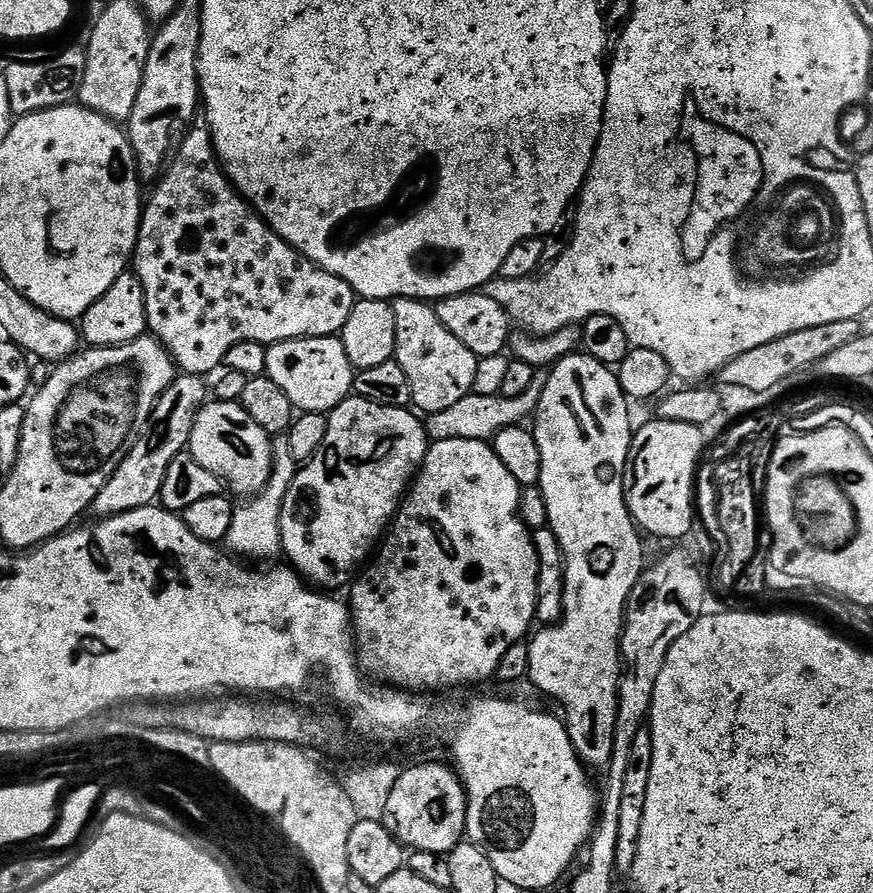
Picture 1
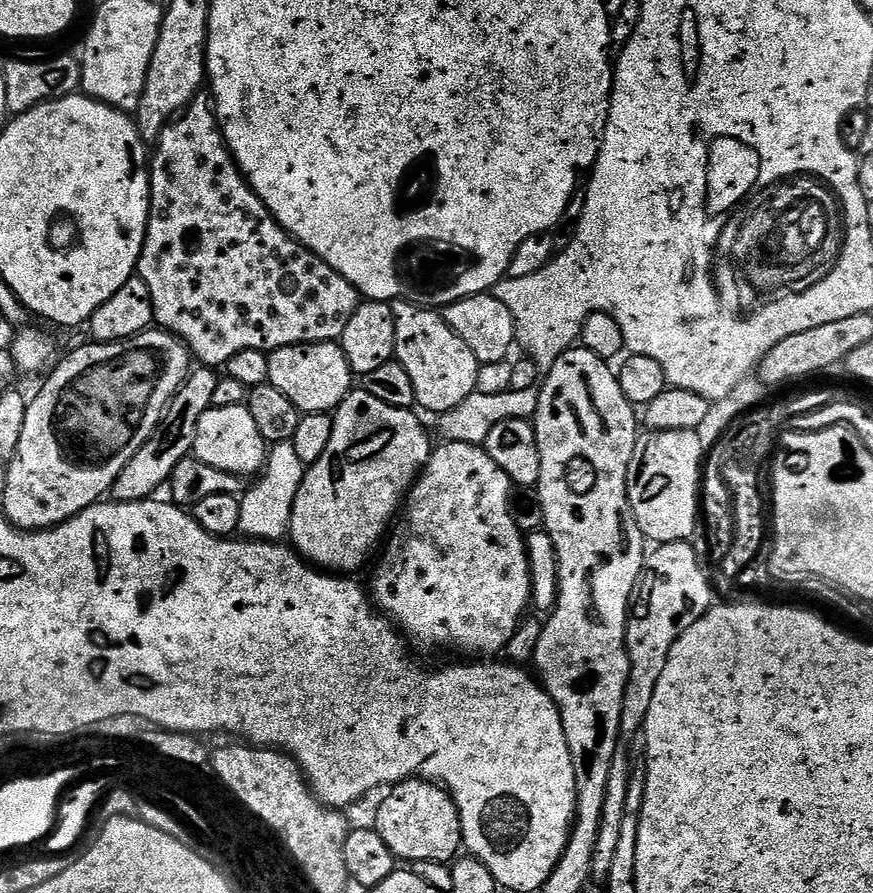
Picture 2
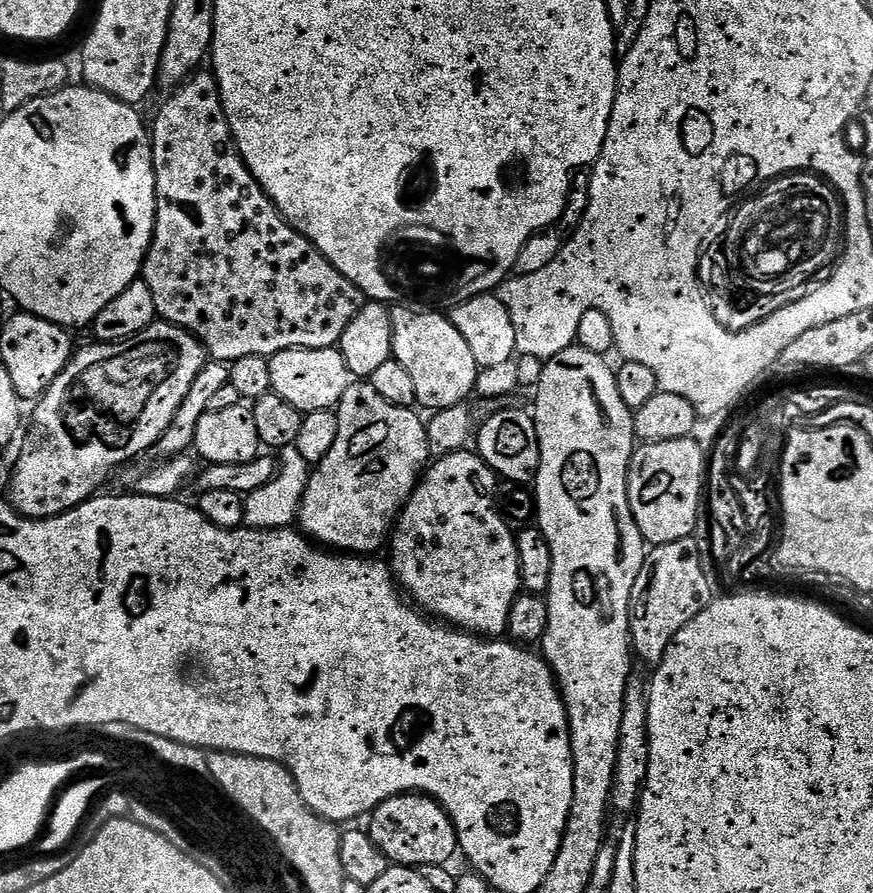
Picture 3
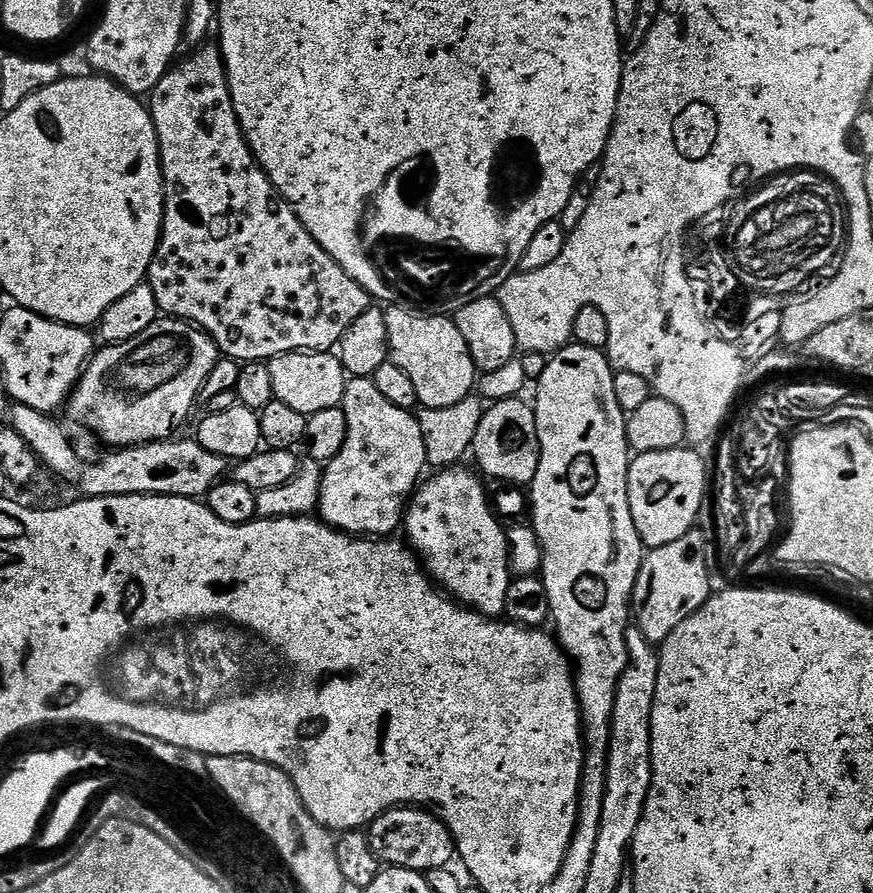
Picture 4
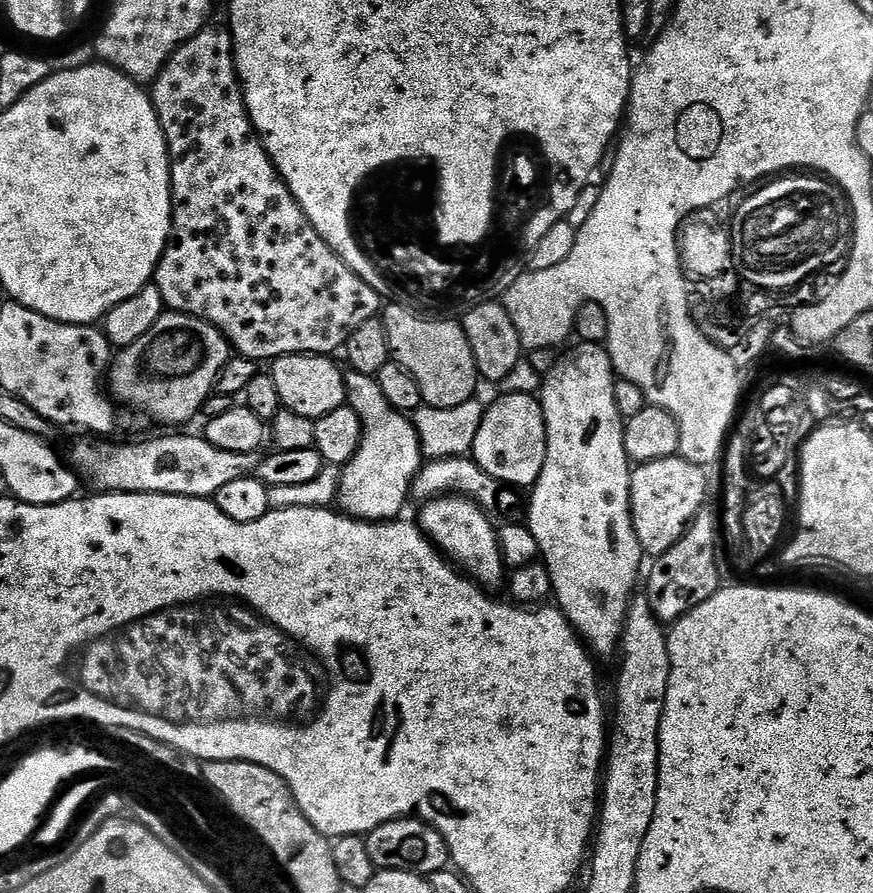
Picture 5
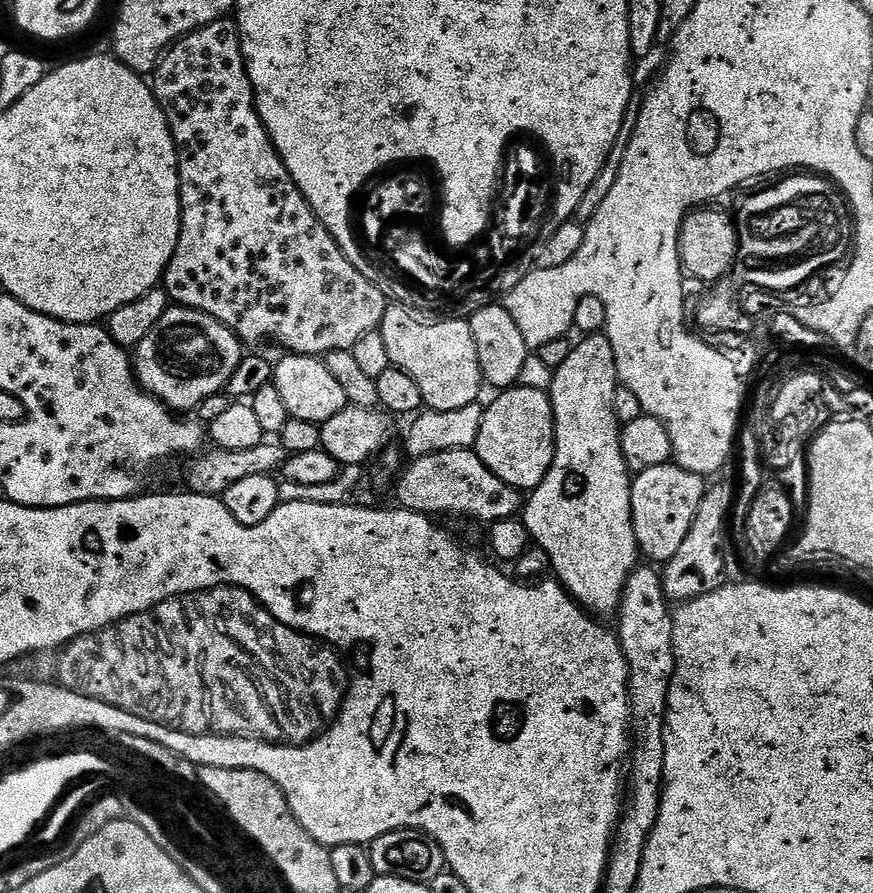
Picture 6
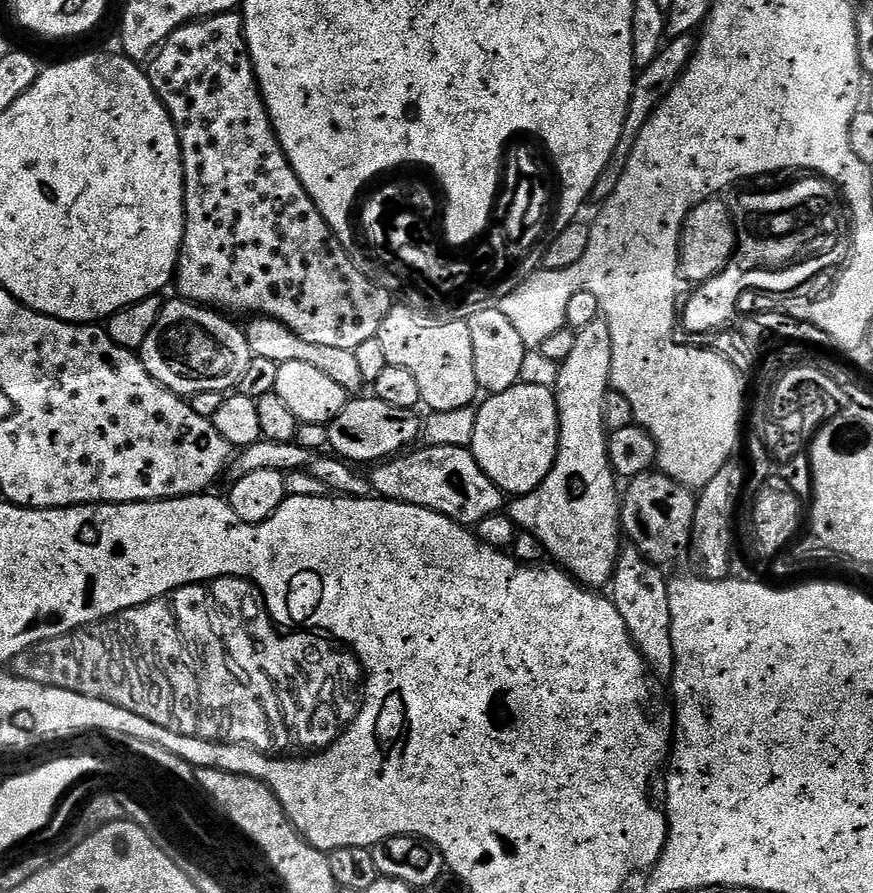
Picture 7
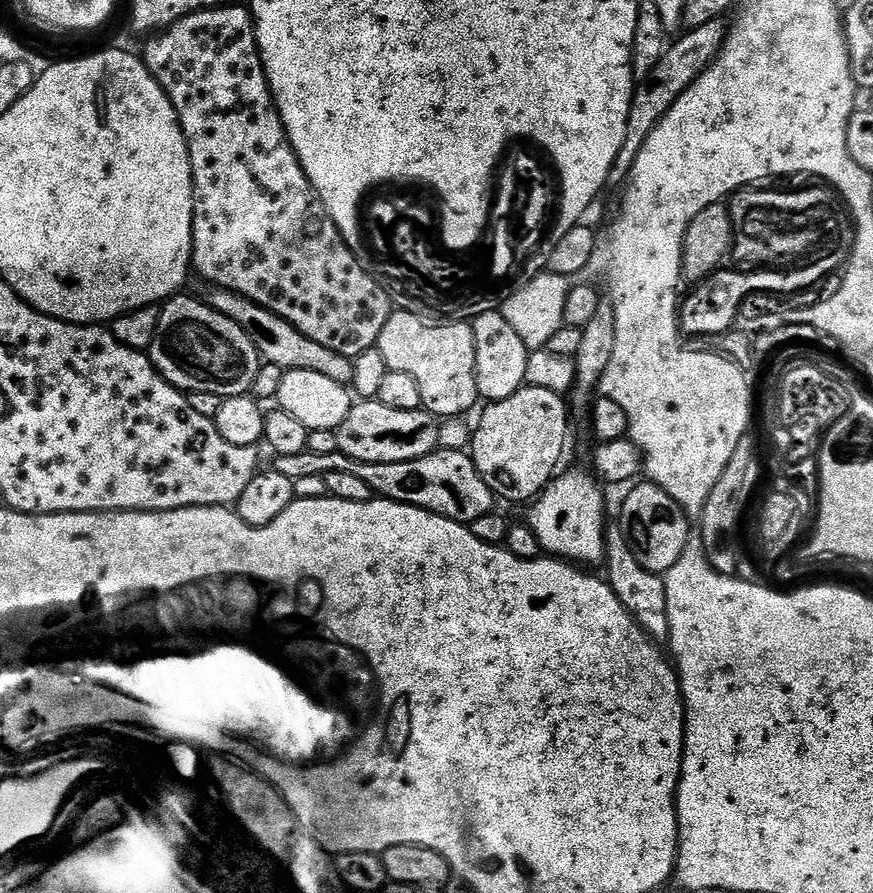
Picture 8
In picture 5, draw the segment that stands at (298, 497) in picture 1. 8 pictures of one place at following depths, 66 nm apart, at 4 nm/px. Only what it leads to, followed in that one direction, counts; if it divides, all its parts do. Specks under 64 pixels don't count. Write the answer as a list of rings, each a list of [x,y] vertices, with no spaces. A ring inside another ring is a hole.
[[[349,371],[344,377],[344,390],[347,407],[358,414],[364,433],[360,449],[340,473],[339,511],[355,520],[395,520],[403,513],[400,511],[408,496],[410,500],[412,483],[426,460],[416,428],[405,413],[386,402],[386,394],[382,394],[375,376]]]

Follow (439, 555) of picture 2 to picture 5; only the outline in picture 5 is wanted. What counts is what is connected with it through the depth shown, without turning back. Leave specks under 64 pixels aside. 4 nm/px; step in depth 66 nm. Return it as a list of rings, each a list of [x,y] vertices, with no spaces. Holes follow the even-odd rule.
[[[449,494],[447,496],[439,496],[436,500],[427,501],[423,505],[424,508],[418,517],[418,523],[424,530],[425,536],[444,553],[447,559],[451,560],[457,568],[466,576],[472,577],[477,584],[488,590],[496,590],[496,588],[505,583],[506,569],[504,567],[504,559],[500,553],[500,537],[498,535],[497,525],[492,525],[493,517],[485,512],[475,500],[468,499],[463,494]]]

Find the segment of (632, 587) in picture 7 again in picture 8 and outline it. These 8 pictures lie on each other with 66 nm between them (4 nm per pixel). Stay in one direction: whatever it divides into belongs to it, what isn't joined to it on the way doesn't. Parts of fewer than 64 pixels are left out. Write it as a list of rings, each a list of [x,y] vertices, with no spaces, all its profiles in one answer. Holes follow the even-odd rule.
[[[619,522],[607,525],[604,533],[604,560],[606,565],[608,564],[606,579],[616,597],[622,602],[622,606],[626,606],[628,613],[644,628],[646,635],[651,636],[657,642],[667,641],[670,614],[666,614],[664,577],[659,572],[646,570],[646,566],[642,566],[642,562],[638,562],[636,552],[626,538],[624,527]]]

